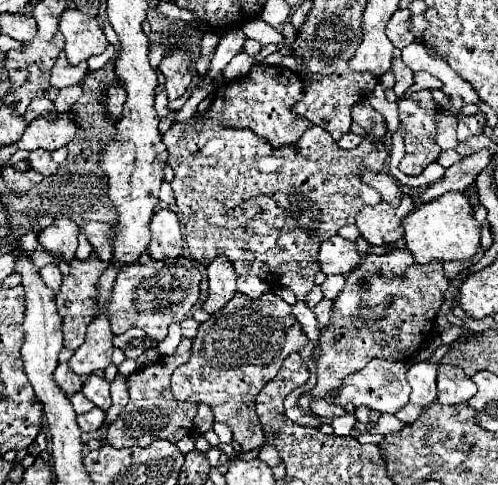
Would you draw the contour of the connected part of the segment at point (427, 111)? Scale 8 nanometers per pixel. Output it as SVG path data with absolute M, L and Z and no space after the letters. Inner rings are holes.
M419 90L413 96L399 98L399 122L403 128L405 156L399 170L407 176L419 176L431 162L437 160L441 148L435 144L437 104L429 90ZM423 154L423 166L417 166L417 156Z

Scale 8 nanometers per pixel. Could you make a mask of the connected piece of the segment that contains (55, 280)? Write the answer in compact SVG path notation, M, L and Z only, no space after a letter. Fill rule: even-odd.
M47 264L47 266L43 266L43 268L39 270L39 274L41 274L43 282L53 290L53 294L57 294L57 290L59 290L59 286L61 286L61 280L63 280L59 268L57 268L55 264Z

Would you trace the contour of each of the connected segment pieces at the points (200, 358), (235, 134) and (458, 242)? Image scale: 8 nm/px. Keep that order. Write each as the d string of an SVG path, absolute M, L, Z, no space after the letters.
M237 292L233 300L199 326L189 362L179 366L171 376L171 390L179 402L209 404L215 420L227 424L233 430L233 440L249 452L265 444L263 428L255 412L255 396L275 378L281 362L291 352L301 352L309 364L313 360L313 348L315 344L303 334L291 306L277 294L267 292L251 300Z
M189 118L173 124L162 140L169 152L167 164L175 172L171 186L191 258L209 266L217 256L225 254L237 276L259 276L271 286L285 286L295 292L297 300L305 300L305 294L313 288L321 242L335 236L339 228L355 224L355 214L363 206L379 204L379 194L359 182L361 166L383 170L387 160L387 150L373 146L369 138L353 150L343 150L321 126L311 126L297 142L273 148L249 128L223 128L215 120Z
M447 192L433 202L419 204L403 220L405 246L419 264L423 262L449 262L449 260L471 260L479 250L481 224L473 216L473 206L463 192Z

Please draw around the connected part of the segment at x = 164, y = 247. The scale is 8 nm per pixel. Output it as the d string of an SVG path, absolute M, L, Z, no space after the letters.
M159 210L151 218L151 244L149 254L155 260L177 258L183 254L183 234L179 218L173 210Z

